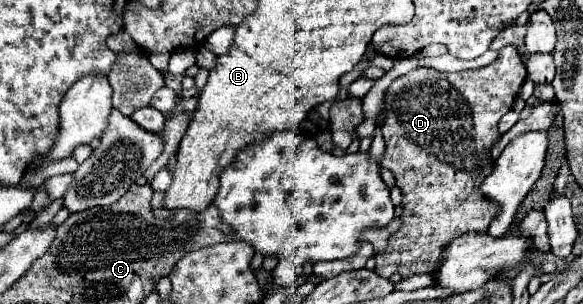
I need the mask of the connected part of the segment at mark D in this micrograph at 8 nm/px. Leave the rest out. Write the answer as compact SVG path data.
M503 47L499 51L499 57L491 65L487 65L483 69L459 71L459 73L441 73L441 71L431 69L431 67L419 67L419 69L403 75L403 77L397 77L391 83L391 87L387 89L387 97L385 97L387 117L383 121L383 139L385 139L387 149L385 149L381 165L385 169L393 171L393 175L397 179L397 185L403 191L403 211L405 211L405 215L403 215L401 229L389 237L387 249L383 253L375 253L375 263L377 263L375 271L377 271L377 275L381 275L381 277L385 277L385 279L391 281L393 275L399 275L401 279L407 279L407 277L417 275L417 273L429 273L433 269L433 263L437 263L437 255L441 255L441 243L447 243L449 239L453 239L453 237L457 237L461 233L467 233L467 231L483 231L483 233L487 231L489 223L493 221L493 207L489 207L489 203L485 203L485 199L481 199L481 191L477 191L477 187L481 185L481 179L485 179L485 175L489 175L489 169L491 169L491 163L487 161L487 157L489 157L489 147L499 139L497 123L499 123L499 119L505 113L511 111L513 101L515 101L515 97L517 97L523 81L525 81L525 65L523 65L517 49L515 47Z

